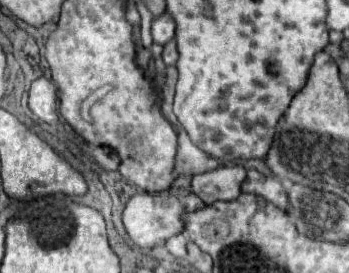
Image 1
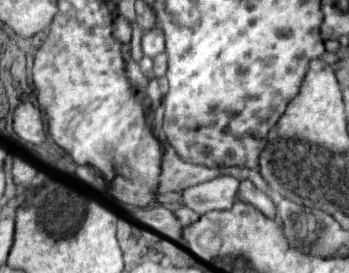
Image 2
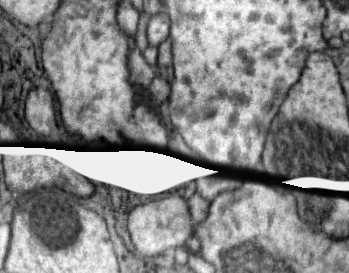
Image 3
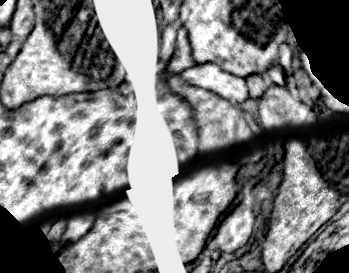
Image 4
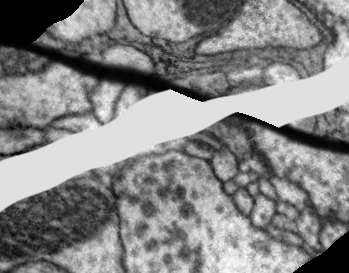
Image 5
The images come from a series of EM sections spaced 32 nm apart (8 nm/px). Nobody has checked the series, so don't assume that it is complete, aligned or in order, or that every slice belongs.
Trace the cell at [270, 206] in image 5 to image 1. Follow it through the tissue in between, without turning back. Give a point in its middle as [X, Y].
[164, 28]

